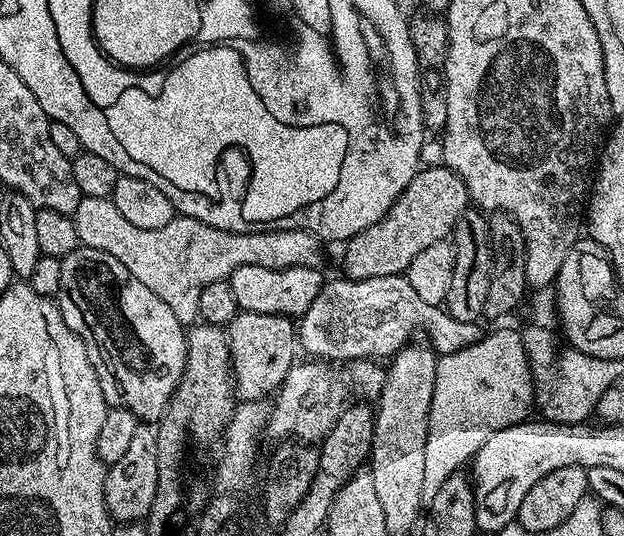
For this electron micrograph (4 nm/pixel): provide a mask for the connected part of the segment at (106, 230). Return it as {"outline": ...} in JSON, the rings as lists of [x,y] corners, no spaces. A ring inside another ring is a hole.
{"outline":[[[82,197],[79,207],[71,214],[75,223],[77,240],[84,248],[103,251],[119,259],[143,287],[155,291],[167,307],[171,307],[175,319],[189,327],[198,320],[200,293],[208,284],[224,281],[239,267],[317,267],[322,263],[322,242],[305,229],[266,228],[266,233],[232,233],[219,227],[211,227],[190,217],[175,215],[167,227],[144,229],[127,223],[107,197]]]}

